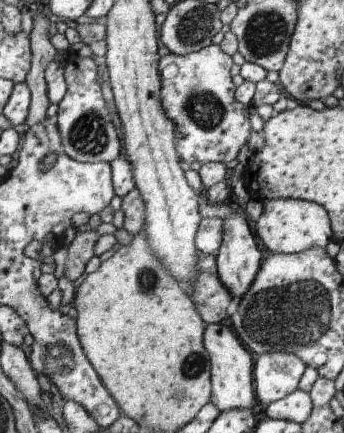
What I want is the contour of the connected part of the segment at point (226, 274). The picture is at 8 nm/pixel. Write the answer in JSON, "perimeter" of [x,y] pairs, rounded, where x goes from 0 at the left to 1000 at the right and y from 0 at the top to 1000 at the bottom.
{"perimeter":[[[698,487],[674,501],[648,506],[648,554],[628,589],[631,628],[648,661],[680,686],[701,686],[727,667],[756,621],[762,584],[750,575],[744,552],[721,522],[718,503]]]}

